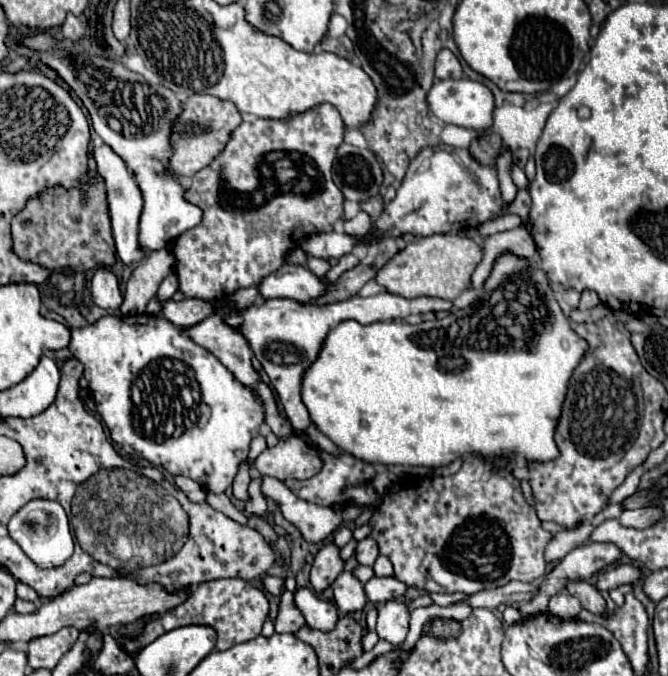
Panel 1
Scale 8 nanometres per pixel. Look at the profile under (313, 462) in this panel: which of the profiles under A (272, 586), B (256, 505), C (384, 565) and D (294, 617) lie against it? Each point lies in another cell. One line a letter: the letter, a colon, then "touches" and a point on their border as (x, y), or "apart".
A: apart
B: touches (258, 472)
C: apart
D: apart

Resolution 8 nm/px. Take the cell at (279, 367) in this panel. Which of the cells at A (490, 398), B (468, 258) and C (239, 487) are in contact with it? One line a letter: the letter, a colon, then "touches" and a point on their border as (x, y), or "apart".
A: touches (319, 354)
B: touches (417, 297)
C: apart

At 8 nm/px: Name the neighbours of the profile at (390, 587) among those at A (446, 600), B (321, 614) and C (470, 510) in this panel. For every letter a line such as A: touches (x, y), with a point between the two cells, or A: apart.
A: apart
B: apart
C: touches (401, 581)

